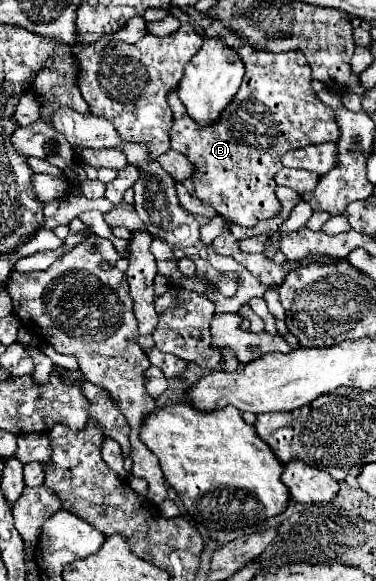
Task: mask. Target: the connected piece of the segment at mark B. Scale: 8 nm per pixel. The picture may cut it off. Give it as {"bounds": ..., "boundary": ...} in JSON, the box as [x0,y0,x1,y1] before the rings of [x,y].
{"bounds":[168,20,340,227],"boundary":[[[218,20],[205,31],[206,37],[226,37],[228,45],[238,49],[246,63],[246,75],[234,101],[210,125],[198,125],[188,117],[176,89],[170,91],[168,105],[174,113],[170,129],[172,149],[186,155],[194,165],[194,195],[210,203],[224,219],[244,227],[272,217],[280,211],[274,195],[274,175],[282,167],[280,157],[286,151],[326,141],[338,141],[340,127],[334,109],[326,107],[310,87],[310,65],[302,51],[268,53],[252,47],[246,37],[238,37]]]}

